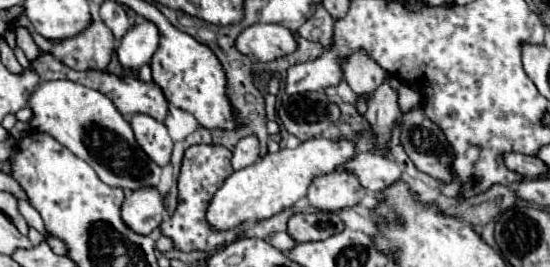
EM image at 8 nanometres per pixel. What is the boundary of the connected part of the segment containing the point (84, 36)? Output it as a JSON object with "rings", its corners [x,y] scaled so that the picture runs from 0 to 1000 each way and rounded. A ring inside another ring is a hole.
{"rings":[[[40,60],[29,97],[44,97],[58,120],[62,157],[73,172],[76,195],[95,202],[102,225],[120,240],[131,262],[193,262],[207,195],[207,135],[189,97],[189,82],[171,75],[149,127],[113,150],[105,165],[87,157],[84,142],[73,142],[58,112],[58,90],[47,60]]]}

